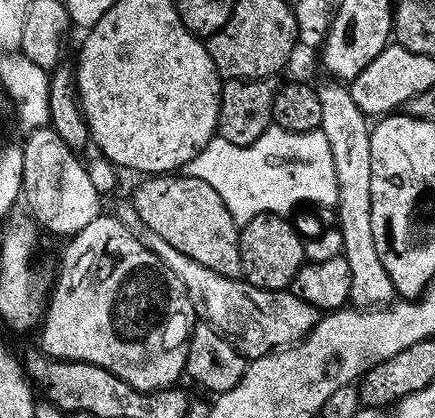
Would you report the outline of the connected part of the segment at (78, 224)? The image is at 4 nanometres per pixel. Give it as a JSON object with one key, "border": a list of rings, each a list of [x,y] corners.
{"border":[[[49,125],[31,129],[23,143],[23,174],[21,195],[32,213],[31,217],[41,228],[63,238],[71,238],[101,215],[102,194],[91,182],[87,165],[63,142],[60,135]]]}

